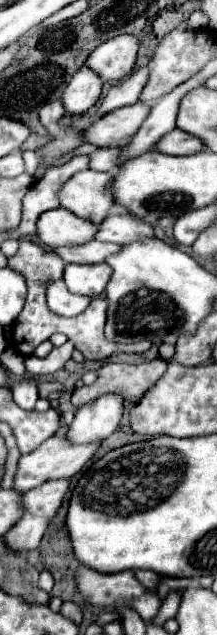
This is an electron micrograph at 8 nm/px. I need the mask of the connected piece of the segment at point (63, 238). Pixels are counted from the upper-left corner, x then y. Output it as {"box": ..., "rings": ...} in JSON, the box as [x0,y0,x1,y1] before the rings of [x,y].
{"box":[37,207,97,249],"rings":[[[59,207],[45,211],[37,221],[37,239],[49,249],[81,245],[93,239],[97,225]]]}

